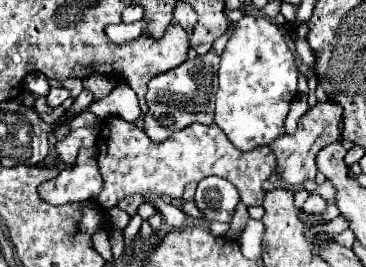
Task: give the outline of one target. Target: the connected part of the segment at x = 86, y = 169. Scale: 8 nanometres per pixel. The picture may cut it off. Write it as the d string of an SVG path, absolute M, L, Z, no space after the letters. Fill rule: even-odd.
M80 150L76 166L60 170L60 174L38 186L42 200L48 204L72 204L72 202L94 202L104 182L96 164L96 150Z

